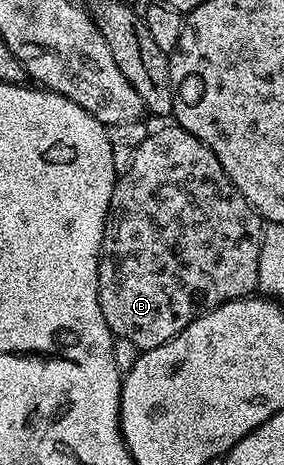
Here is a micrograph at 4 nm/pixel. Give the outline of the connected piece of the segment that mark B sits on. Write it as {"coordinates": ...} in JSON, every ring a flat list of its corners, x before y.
{"coordinates":[[170,126,163,128,160,132,148,131,145,142,137,146,137,154,133,154,133,162,129,170,122,173,115,181,113,198,109,202,107,211,107,221,103,231,103,248,99,252,99,301,101,302,101,314,105,314,105,322,109,326,112,336,120,340,133,342,141,350,156,348,169,338,173,338,189,322,193,322,198,316,205,312,210,312,212,308,221,306,230,300,244,299,256,291,259,287,259,259,261,258,261,242,263,241,263,229,265,221,258,212,255,211,244,196,233,186,233,182,225,174,221,162,193,134,189,134,183,128]]}

